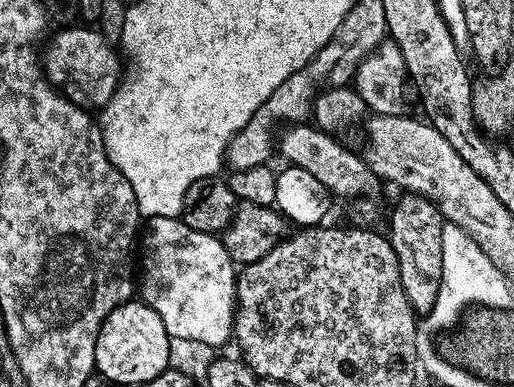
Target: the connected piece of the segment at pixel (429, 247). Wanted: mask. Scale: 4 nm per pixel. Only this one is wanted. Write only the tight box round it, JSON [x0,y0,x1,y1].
[386,191,445,315]

